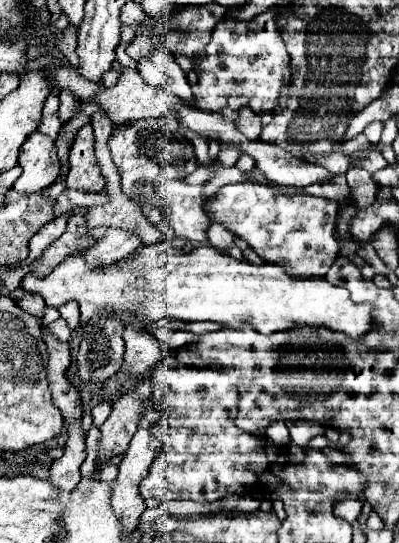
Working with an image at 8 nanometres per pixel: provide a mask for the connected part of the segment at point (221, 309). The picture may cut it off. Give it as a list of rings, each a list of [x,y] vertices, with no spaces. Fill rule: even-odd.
[[[169,241],[141,245],[133,257],[107,267],[91,267],[83,251],[73,251],[45,277],[29,271],[21,281],[21,289],[41,295],[45,305],[55,309],[69,301],[79,301],[81,323],[111,313],[129,315],[141,323],[155,323],[163,317],[211,321],[231,329],[249,323],[251,329],[263,335],[285,331],[295,325],[325,325],[353,339],[373,327],[371,305],[351,303],[347,289],[333,287],[323,279],[295,281],[277,265],[257,267],[207,245],[195,247],[191,253],[177,251]]]

